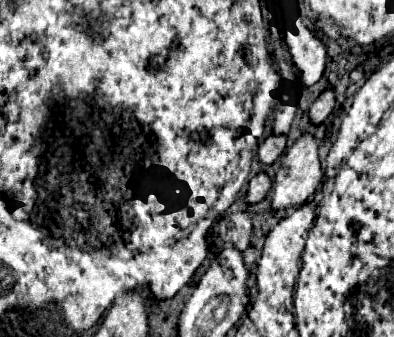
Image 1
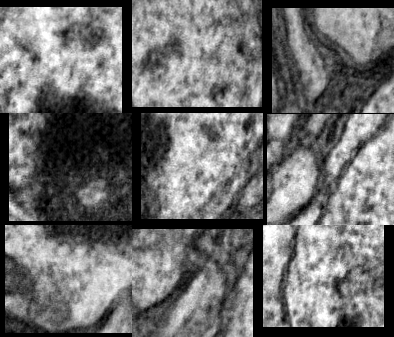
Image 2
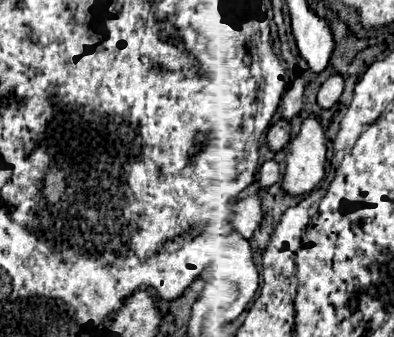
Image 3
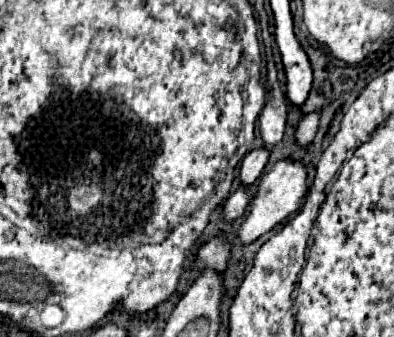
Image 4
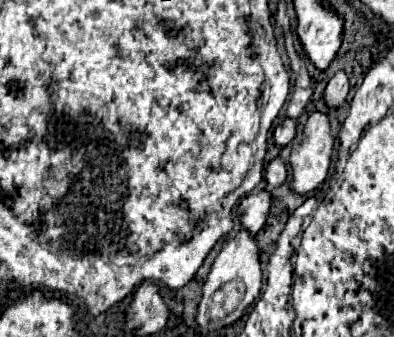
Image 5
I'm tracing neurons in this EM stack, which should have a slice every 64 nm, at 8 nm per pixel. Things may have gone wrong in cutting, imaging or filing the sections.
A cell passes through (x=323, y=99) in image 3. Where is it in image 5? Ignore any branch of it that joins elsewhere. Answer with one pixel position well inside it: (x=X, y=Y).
(x=335, y=95)

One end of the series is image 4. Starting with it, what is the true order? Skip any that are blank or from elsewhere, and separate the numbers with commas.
4, 2, 1, 3, 5

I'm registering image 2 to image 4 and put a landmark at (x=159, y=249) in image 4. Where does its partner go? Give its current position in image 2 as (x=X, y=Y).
(x=149, y=253)

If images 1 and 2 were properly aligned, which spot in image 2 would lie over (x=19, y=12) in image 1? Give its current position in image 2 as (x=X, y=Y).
(x=10, y=18)

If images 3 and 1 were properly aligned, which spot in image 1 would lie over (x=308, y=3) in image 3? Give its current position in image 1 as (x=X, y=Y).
(x=308, y=9)

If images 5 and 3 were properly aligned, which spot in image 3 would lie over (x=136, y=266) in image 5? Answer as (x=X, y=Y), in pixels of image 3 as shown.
(x=136, y=272)

